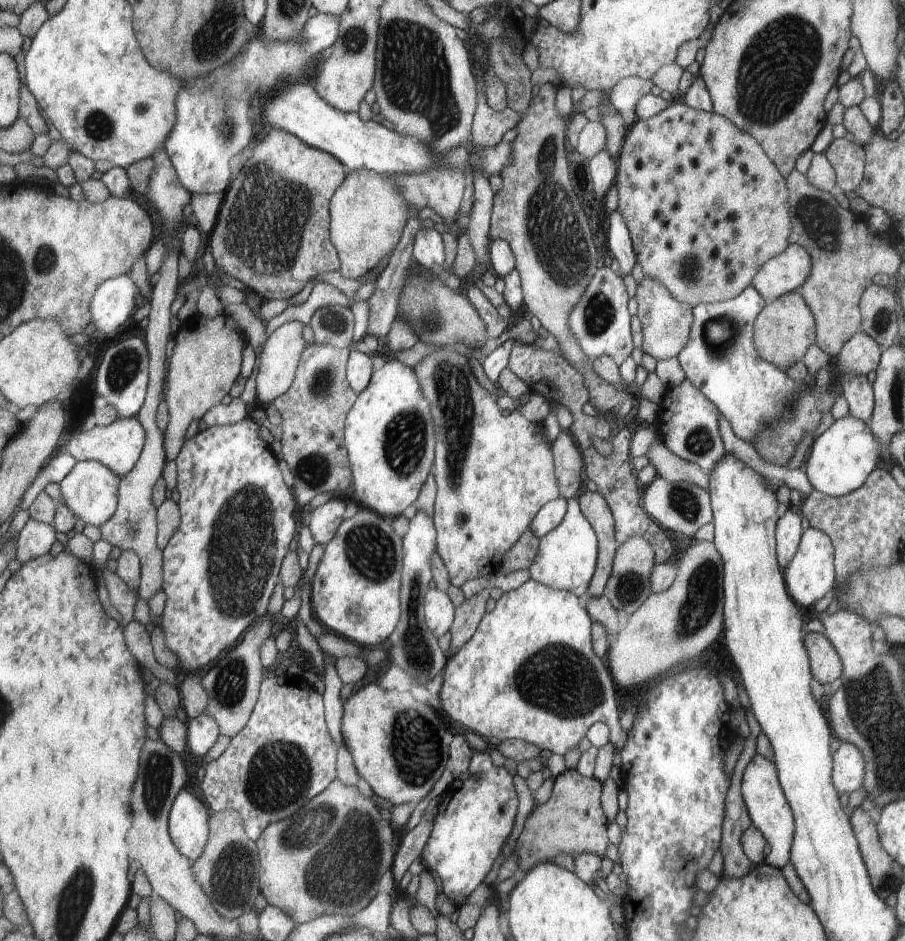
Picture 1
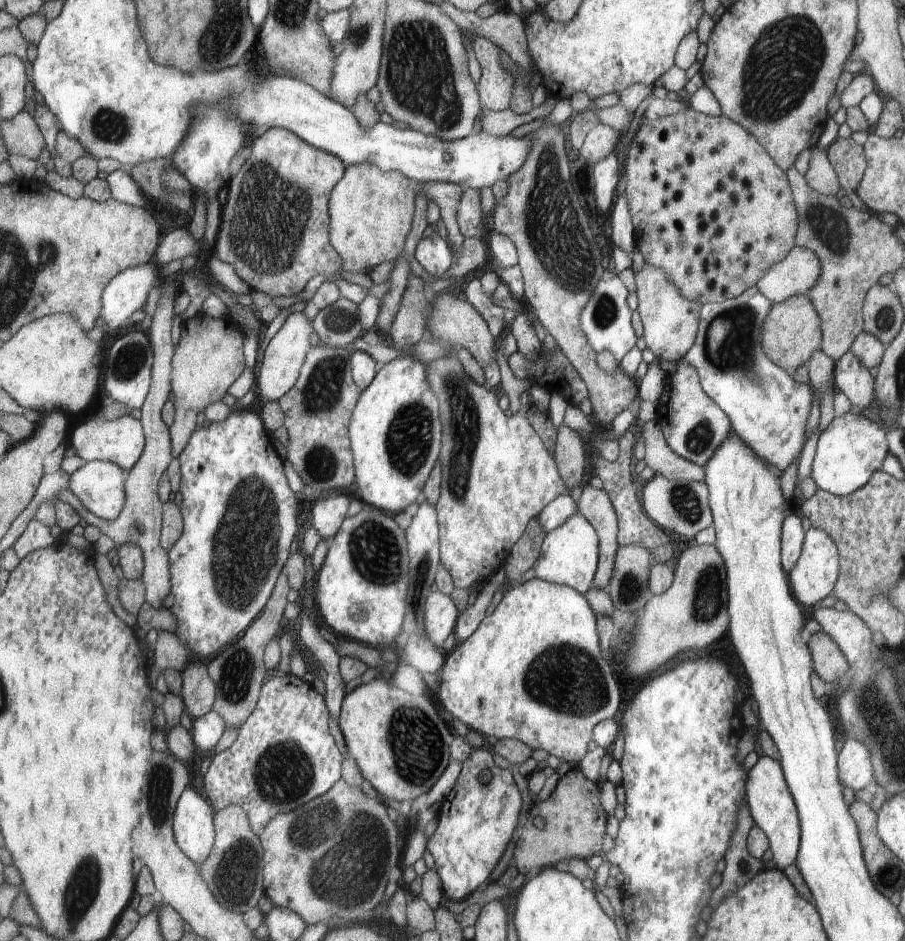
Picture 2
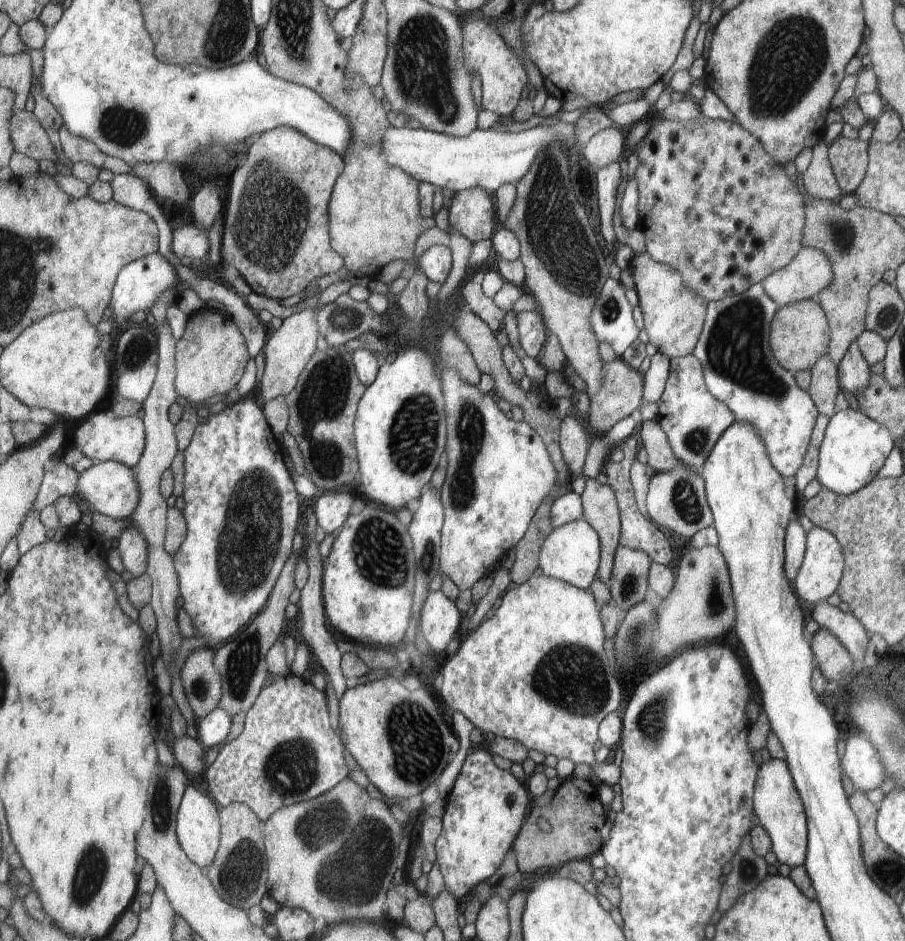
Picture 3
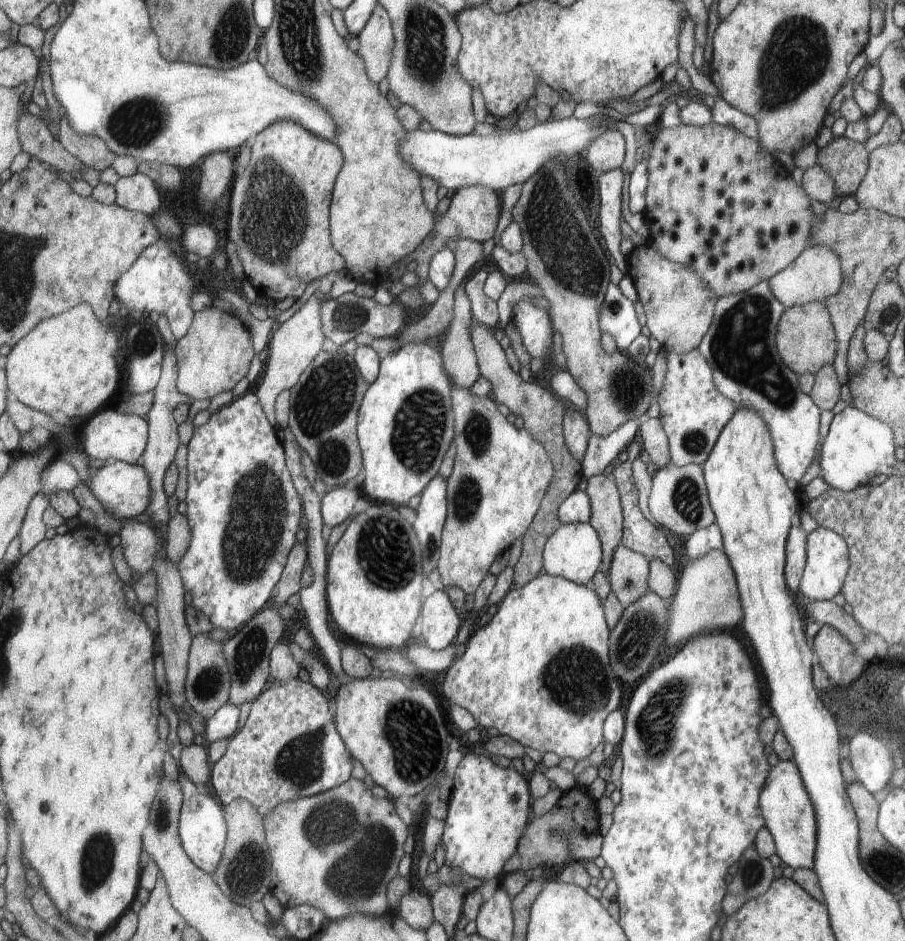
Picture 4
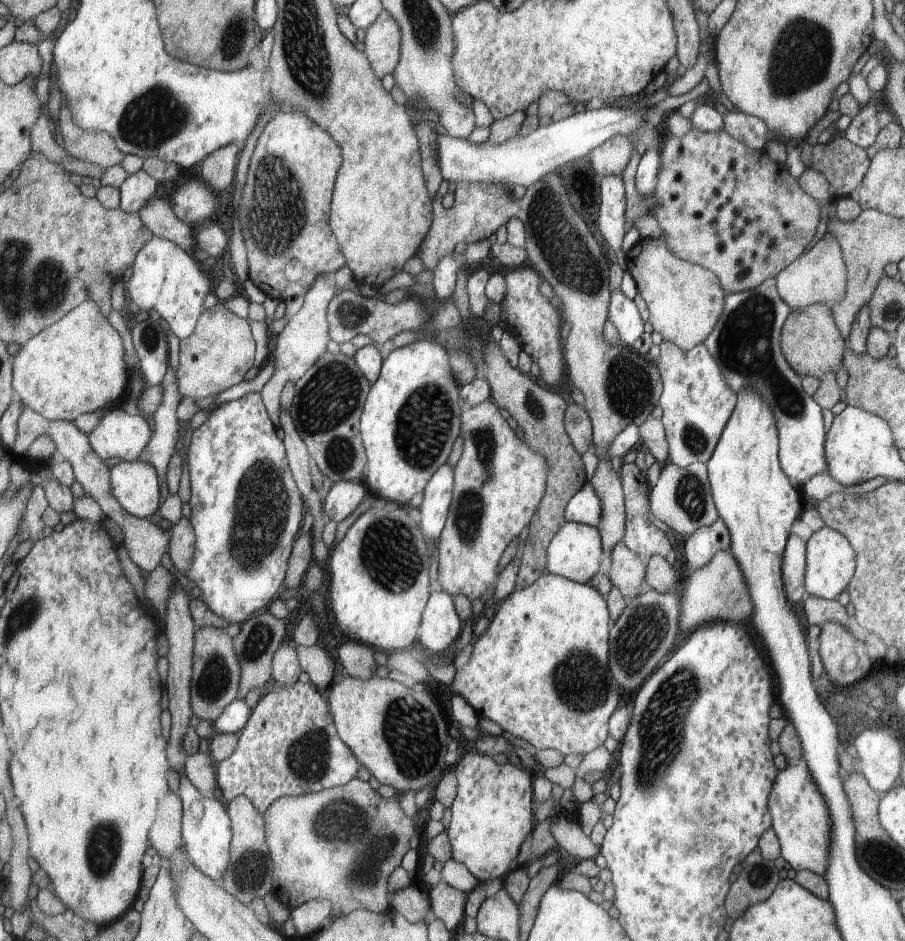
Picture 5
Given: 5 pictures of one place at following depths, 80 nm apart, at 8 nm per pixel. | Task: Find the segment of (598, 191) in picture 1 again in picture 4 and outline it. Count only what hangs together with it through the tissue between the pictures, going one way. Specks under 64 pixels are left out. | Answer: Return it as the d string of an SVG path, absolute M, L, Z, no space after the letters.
M613 168L599 173L599 234L603 236L609 257L619 252L622 240L619 231L621 220L621 188L623 173L620 168Z

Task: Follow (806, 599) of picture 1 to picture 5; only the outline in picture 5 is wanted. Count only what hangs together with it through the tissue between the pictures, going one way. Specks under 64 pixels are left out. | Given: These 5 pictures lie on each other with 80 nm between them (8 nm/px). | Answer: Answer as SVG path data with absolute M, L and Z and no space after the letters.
M825 526L812 532L806 541L808 542L808 554L805 565L805 595L835 599L847 588L855 574L855 550L844 535Z

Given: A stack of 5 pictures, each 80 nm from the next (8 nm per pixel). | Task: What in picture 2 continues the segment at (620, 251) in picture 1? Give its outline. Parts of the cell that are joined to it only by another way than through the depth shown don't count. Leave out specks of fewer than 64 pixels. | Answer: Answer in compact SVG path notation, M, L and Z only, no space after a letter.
M621 194L616 198L609 212L609 222L611 224L611 235L609 236L613 248L620 248L631 257L632 250L635 247L633 224L631 216L627 210L627 198Z

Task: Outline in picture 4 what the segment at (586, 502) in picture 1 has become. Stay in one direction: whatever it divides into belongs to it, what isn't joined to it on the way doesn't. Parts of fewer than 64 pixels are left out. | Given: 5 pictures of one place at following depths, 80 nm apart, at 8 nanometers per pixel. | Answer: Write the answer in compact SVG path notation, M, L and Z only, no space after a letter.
M603 474L586 480L585 494L591 500L591 517L588 524L597 532L603 560L599 570L605 575L611 568L613 548L623 537L623 508L619 506L619 488Z

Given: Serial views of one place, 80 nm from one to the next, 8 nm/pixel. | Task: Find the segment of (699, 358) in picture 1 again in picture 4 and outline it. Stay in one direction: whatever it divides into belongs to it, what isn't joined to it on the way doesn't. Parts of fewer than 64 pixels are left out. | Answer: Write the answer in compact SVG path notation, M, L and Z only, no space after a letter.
M767 280L751 286L745 292L725 295L715 300L716 305L712 313L712 325L708 333L701 338L696 347L705 362L712 368L713 388L723 398L729 398L736 408L749 408L753 414L759 414L769 428L772 446L775 451L776 466L785 478L799 480L807 466L815 458L815 444L817 444L817 426L819 426L819 407L811 402L809 395L799 389L798 376L783 362L775 350L776 327L779 325L781 314L785 307L779 303L771 292Z

